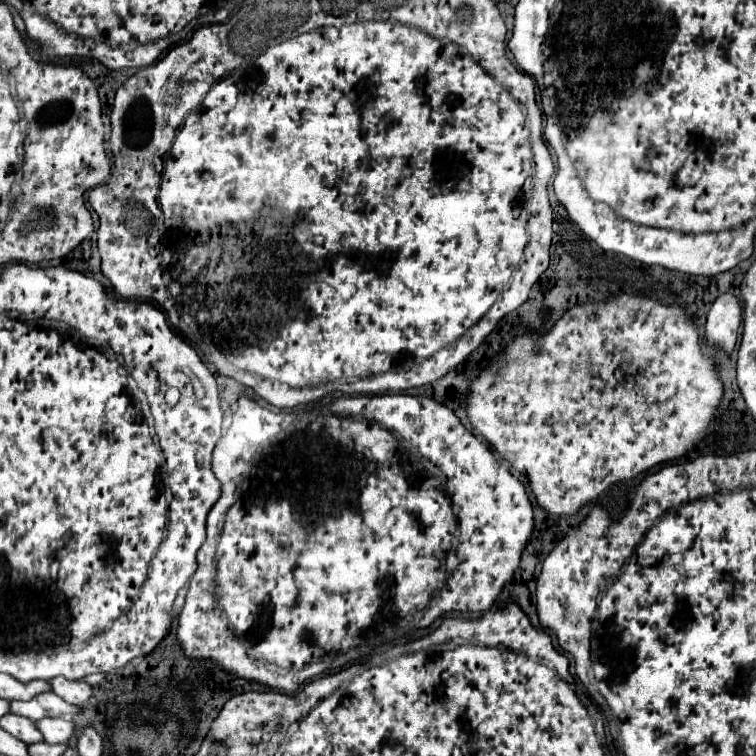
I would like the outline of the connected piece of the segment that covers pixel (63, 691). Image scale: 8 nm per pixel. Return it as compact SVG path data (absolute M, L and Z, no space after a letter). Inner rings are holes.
M55 677L51 679L53 685L53 693L57 693L59 697L63 697L65 701L73 703L73 705L85 705L91 697L91 685L85 681L71 681L65 677Z

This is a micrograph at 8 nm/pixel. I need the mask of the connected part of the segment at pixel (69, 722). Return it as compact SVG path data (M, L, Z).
M69 717L41 719L41 721L37 721L37 727L43 733L47 743L67 743L71 737L77 735L75 721Z

